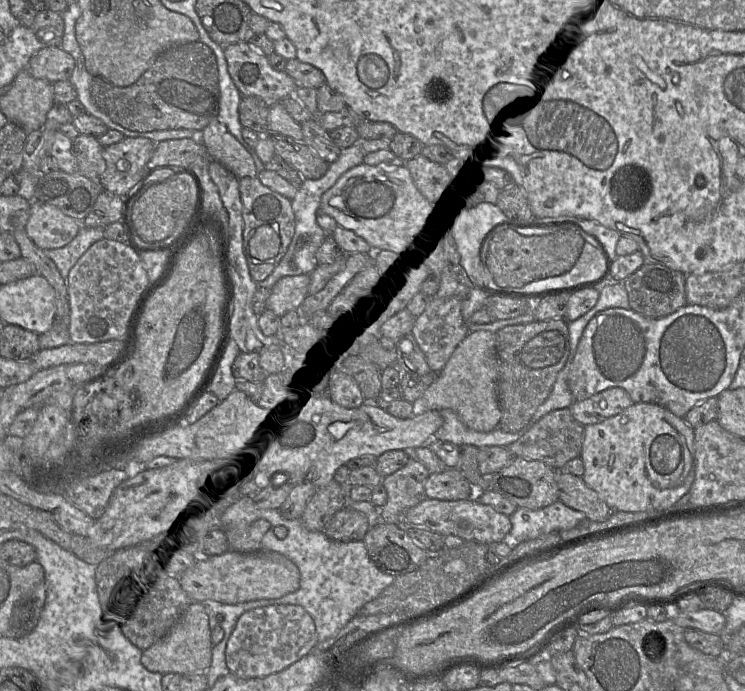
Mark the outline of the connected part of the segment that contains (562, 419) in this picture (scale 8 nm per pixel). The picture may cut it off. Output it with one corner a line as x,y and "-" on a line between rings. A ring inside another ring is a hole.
568,408
549,412
529,426
517,441
507,446
513,455
541,461
553,469
562,469
569,460
580,456
584,426
574,419

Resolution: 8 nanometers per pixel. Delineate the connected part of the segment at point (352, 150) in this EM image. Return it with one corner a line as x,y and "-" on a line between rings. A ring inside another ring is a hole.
355,143
350,147
341,149
339,157
334,162
329,163
327,172
321,178
303,180
294,198
291,200
291,206
295,216
295,232
291,243
272,273
266,279
257,282
257,287
271,289
282,277
302,274
309,275
318,266
316,251
328,234
317,222
317,212
320,209
322,195
335,184
342,174
363,163
365,155
366,153
362,147
358,143

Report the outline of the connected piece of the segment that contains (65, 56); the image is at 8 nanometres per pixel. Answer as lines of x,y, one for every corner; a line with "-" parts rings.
43,46
25,68
33,77
50,83
69,80
75,67
74,58
60,46

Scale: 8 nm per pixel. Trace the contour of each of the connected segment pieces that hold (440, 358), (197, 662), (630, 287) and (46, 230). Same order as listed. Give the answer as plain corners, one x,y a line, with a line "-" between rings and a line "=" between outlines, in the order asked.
433,296
425,310
416,317
412,334
425,355
431,371
440,372
469,330
462,316
462,299
459,296
=
192,601
169,632
144,650
142,665
150,672
188,675
206,673
212,662
212,641
209,618
202,603
=
645,262
623,281
629,308
650,319
658,319
672,314
688,304
685,295
685,279
686,275
679,271
669,269
662,264
=
39,201
31,202
25,231
41,250
66,246
76,237
80,228
81,221
64,214
59,208

